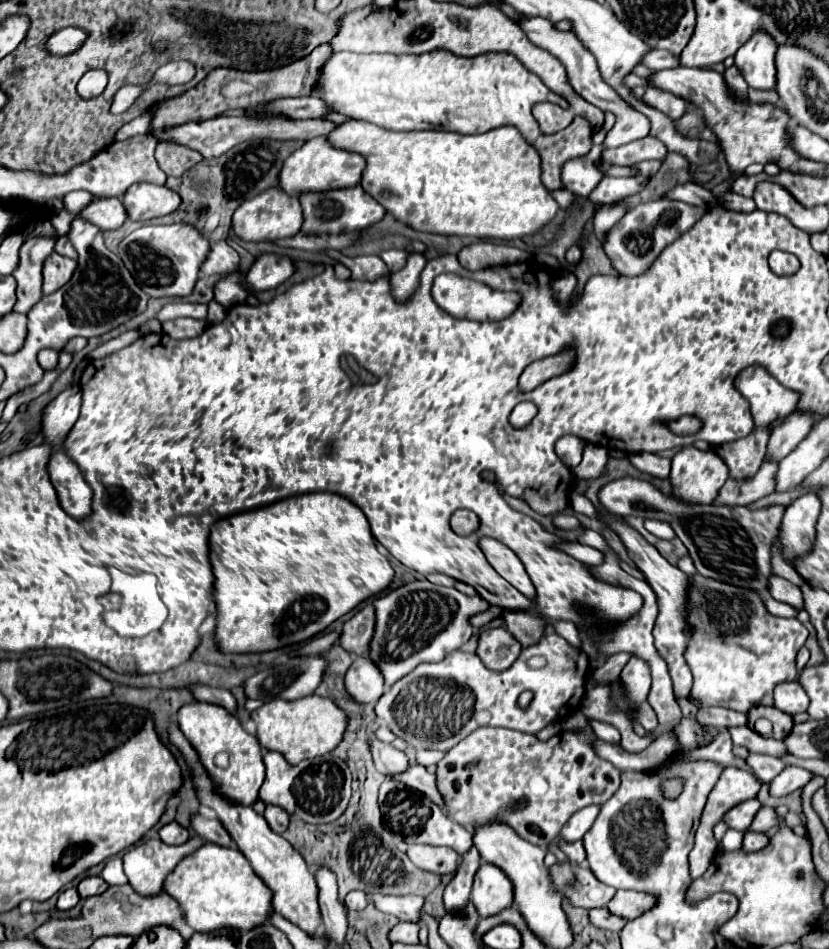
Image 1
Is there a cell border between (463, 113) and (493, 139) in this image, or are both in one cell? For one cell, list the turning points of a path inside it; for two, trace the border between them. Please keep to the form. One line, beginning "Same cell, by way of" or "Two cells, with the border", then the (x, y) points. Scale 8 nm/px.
Two cells, with the border (428, 130), (447, 130), (459, 132), (460, 134), (483, 134), (488, 130), (492, 130), (492, 128), (512, 125), (520, 131), (520, 134), (532, 146)

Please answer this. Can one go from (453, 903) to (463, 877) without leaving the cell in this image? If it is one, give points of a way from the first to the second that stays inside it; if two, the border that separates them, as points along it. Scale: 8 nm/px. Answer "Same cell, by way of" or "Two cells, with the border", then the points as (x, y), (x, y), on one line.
Same cell, by way of (459, 888)

